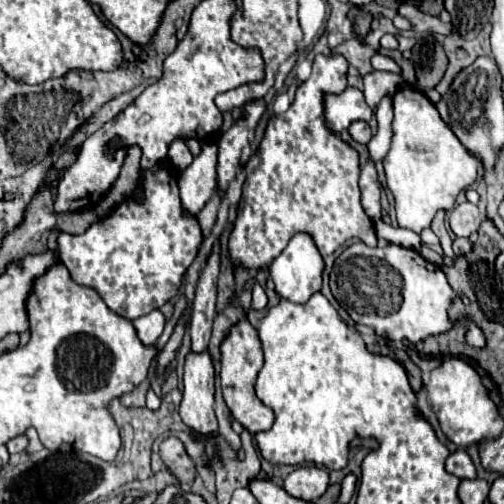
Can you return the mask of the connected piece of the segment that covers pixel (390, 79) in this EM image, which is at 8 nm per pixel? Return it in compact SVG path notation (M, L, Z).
M371 71L363 77L363 83L367 105L373 109L385 95L393 95L395 91L399 91L399 87L407 85L399 73L387 73L387 71Z

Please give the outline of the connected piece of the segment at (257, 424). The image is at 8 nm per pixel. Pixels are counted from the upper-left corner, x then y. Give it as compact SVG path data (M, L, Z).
M243 317L237 325L233 325L227 333L227 337L221 343L221 391L223 391L223 399L231 411L231 415L249 431L249 433L259 433L259 431L267 431L273 425L273 411L269 407L265 407L257 395L255 395L255 379L259 369L263 367L263 351L261 351L261 343L257 337L255 327L249 323L247 317Z

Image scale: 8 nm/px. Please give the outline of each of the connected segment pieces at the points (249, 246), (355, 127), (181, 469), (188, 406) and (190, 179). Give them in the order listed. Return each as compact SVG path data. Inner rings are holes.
M315 55L311 77L297 87L291 107L283 115L269 119L257 153L245 165L243 193L239 199L233 231L229 235L229 259L235 273L239 269L269 271L271 259L275 259L275 255L279 255L279 251L287 247L291 235L297 235L299 231L307 231L307 235L315 239L315 245L319 247L319 253L323 257L331 255L337 247L353 237L361 239L369 247L377 245L373 219L361 207L359 153L325 123L325 97L339 95L345 91L345 87L347 61L341 55Z
M355 121L355 123L351 123L349 133L351 133L351 137L353 137L355 141L359 141L359 143L369 143L369 139L371 139L371 129L369 129L369 125L367 125L365 121Z
M167 437L161 447L159 447L159 455L163 459L163 463L167 465L167 469L181 481L191 485L195 479L195 463L191 461L191 457L187 455L183 443L177 437Z
M189 353L183 375L183 401L179 415L187 427L207 437L219 429L213 411L213 363L209 353Z
M213 141L201 143L201 153L193 157L193 163L179 175L183 207L193 215L197 215L215 193L215 155L219 153L215 145Z

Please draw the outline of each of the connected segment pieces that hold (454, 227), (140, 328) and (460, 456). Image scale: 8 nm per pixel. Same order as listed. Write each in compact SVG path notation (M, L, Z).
M465 201L461 205L455 205L451 215L449 215L451 231L457 237L471 237L479 229L481 221L483 221L483 215L481 215L479 207L469 203L469 201Z
M151 311L151 313L135 319L133 325L135 325L135 329L137 329L139 339L141 339L145 345L153 345L153 343L157 343L157 339L159 339L161 333L163 333L165 317L163 317L161 311Z
M457 449L455 453L451 453L451 455L447 457L445 469L447 469L451 475L459 477L459 479L475 479L475 475L477 475L471 457L469 457L467 451L463 451L463 449Z

